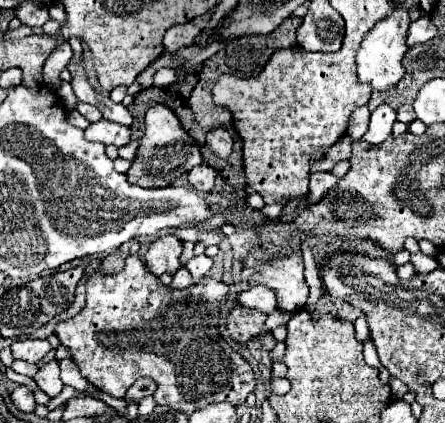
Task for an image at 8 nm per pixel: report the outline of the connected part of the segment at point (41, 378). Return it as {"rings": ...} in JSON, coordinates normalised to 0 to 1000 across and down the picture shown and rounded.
{"rings":[[[119,849],[110,858],[101,858],[97,868],[88,868],[88,877],[79,882],[79,905],[92,924],[101,924],[106,934],[133,934],[142,920],[142,901],[133,891],[133,853]]]}

